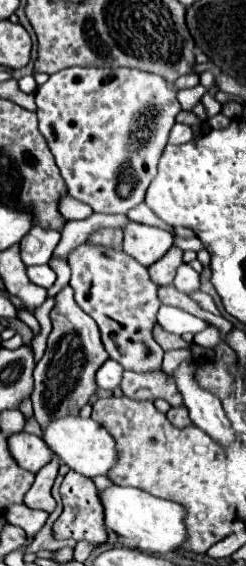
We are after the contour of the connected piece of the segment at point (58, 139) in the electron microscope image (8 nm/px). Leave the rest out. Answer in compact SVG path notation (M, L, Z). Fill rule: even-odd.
M65 68L37 88L35 92L39 130L45 136L61 176L65 180L67 192L89 204L93 212L101 214L127 214L131 208L143 202L147 186L157 174L157 162L165 150L169 132L175 124L175 116L181 112L177 102L177 90L161 76L139 72L135 68ZM139 120L153 120L153 128L147 140L137 138Z

